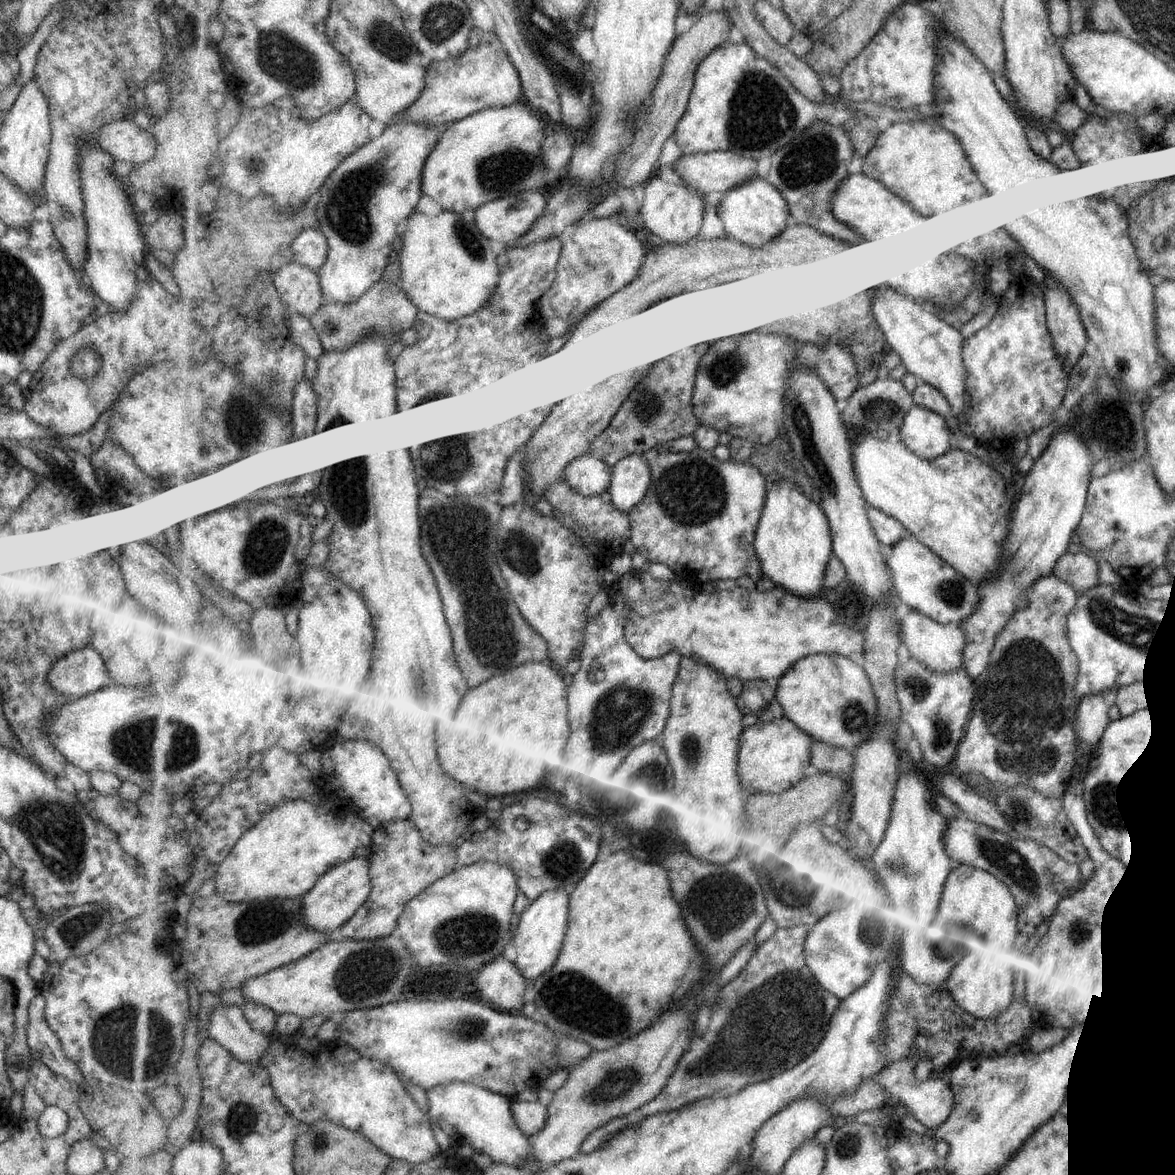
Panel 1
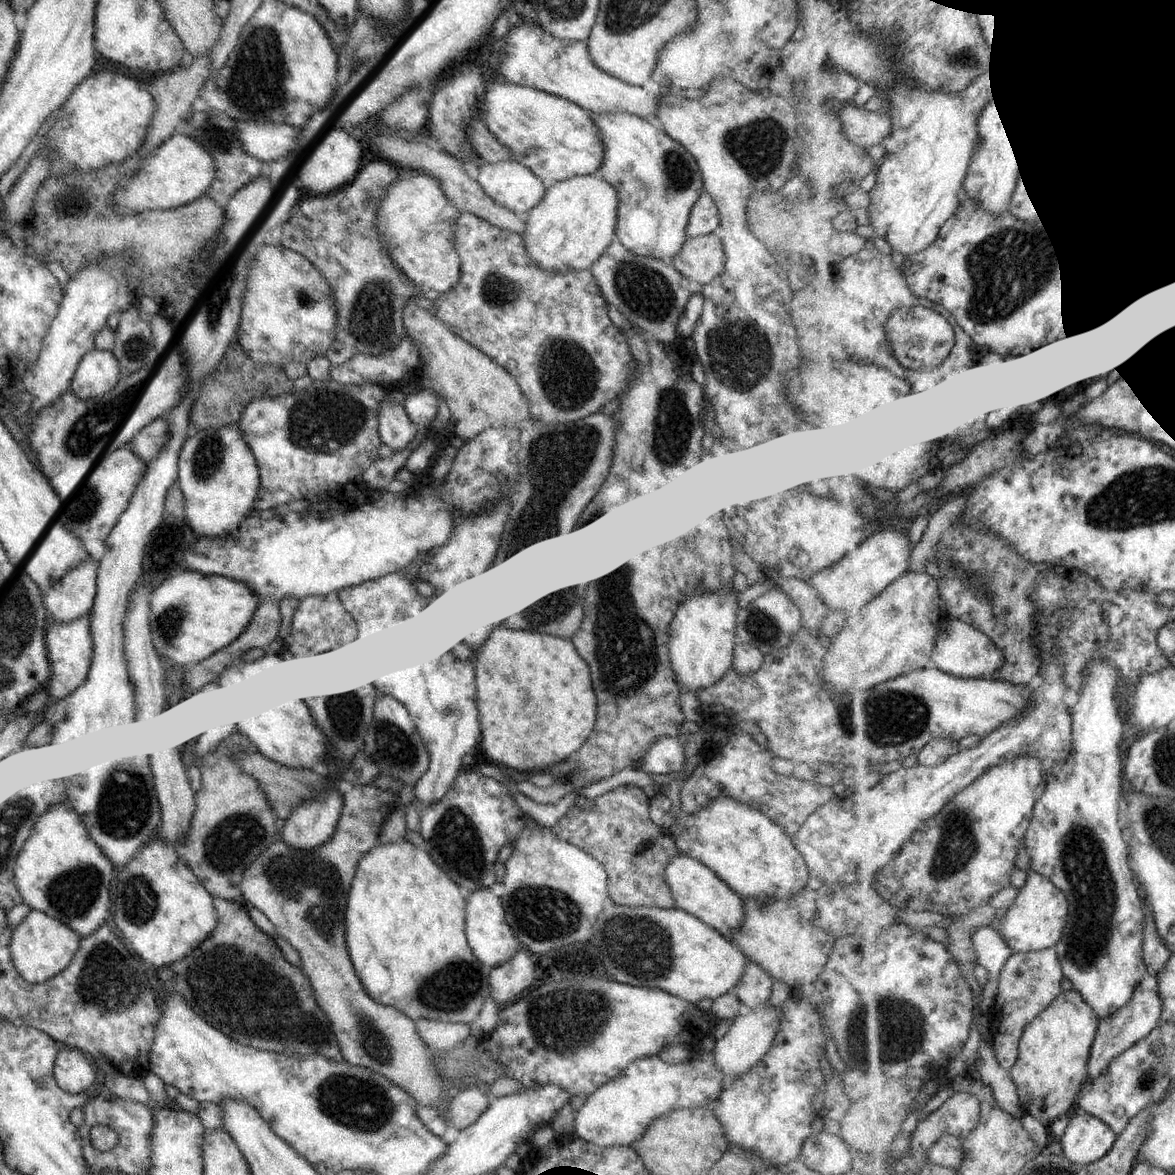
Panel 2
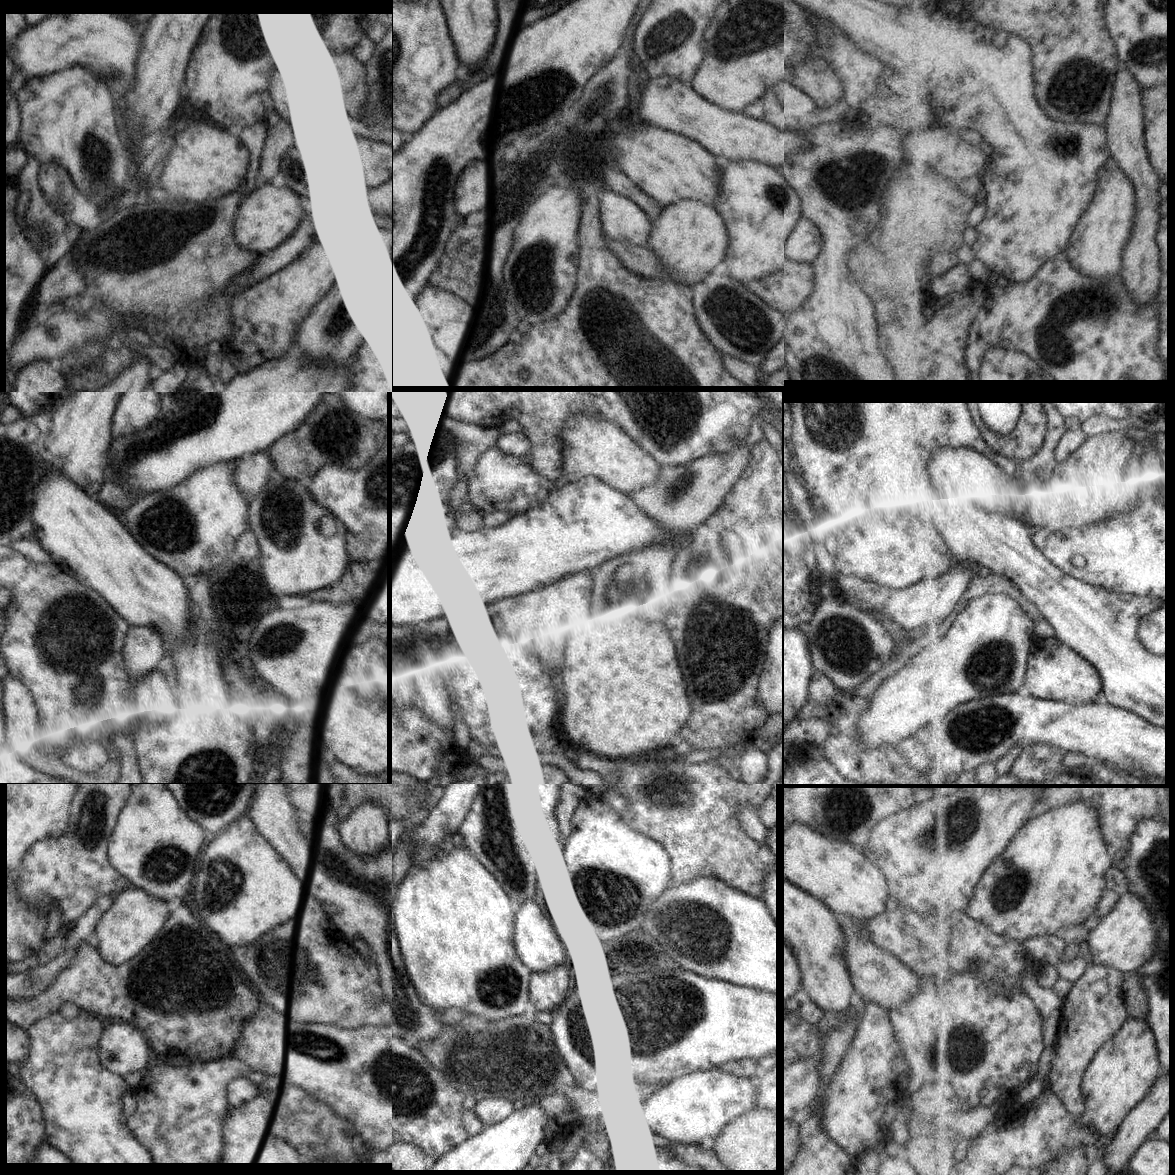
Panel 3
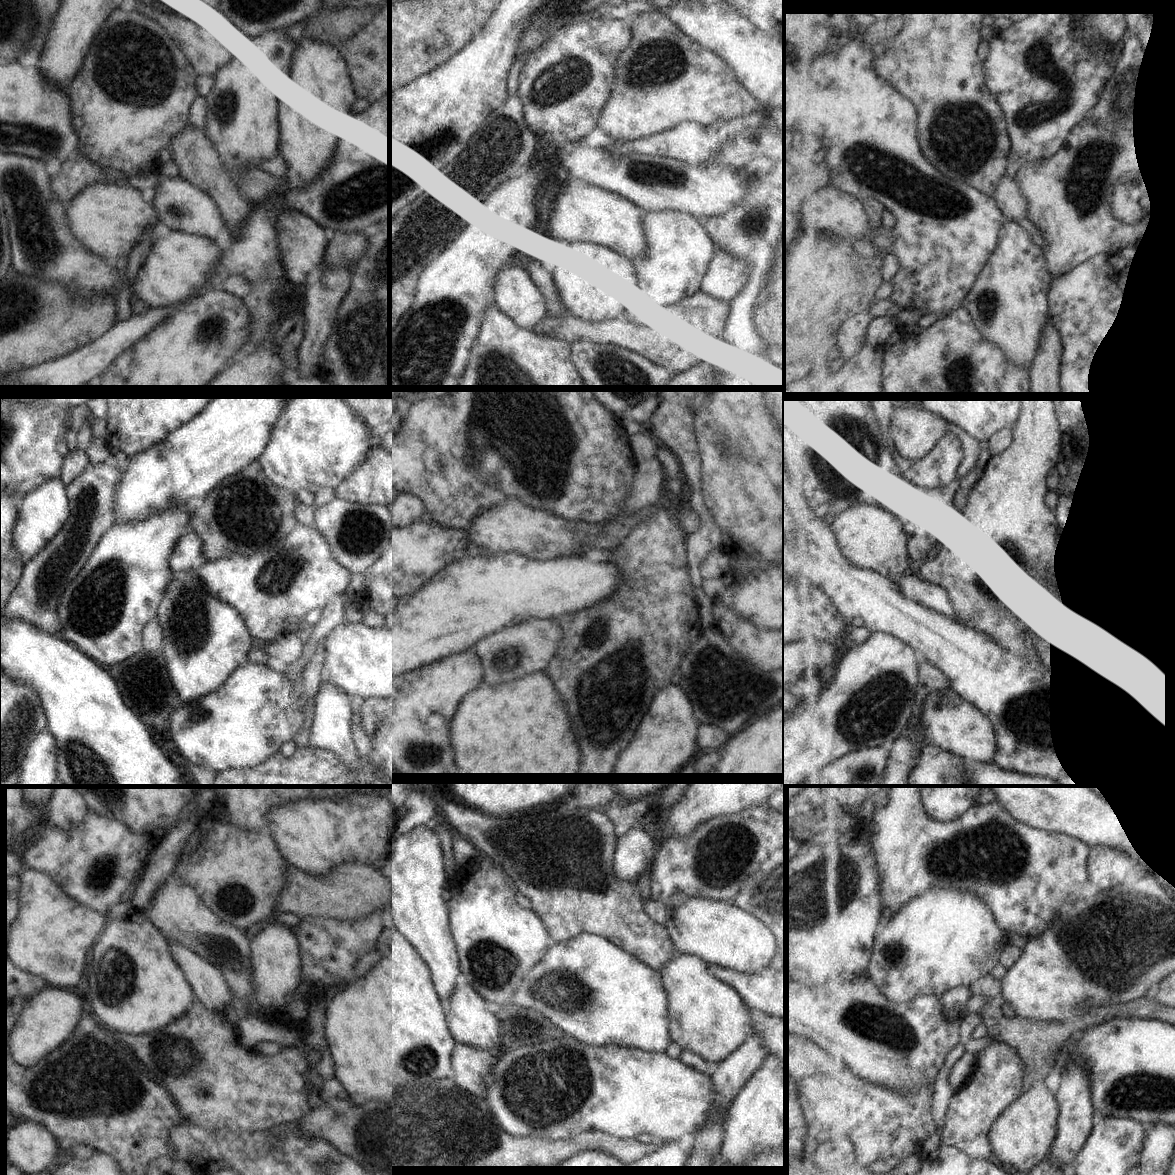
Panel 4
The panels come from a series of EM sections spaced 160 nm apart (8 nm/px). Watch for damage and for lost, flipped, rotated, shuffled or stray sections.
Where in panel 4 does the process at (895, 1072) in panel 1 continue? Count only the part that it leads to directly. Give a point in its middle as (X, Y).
(30, 1147)

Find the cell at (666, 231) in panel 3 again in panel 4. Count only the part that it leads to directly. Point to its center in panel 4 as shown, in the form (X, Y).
(590, 294)

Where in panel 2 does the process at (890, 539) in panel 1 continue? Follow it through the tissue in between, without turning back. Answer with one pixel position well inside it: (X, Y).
(146, 443)

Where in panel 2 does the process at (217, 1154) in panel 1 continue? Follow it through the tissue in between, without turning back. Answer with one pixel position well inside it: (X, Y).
(826, 1154)

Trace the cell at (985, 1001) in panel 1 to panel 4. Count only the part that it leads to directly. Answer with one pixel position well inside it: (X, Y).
(49, 1017)

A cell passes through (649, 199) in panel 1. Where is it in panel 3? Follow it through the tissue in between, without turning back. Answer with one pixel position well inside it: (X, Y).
(475, 185)

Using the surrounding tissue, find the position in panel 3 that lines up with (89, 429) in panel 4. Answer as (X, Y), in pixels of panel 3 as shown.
(193, 357)

